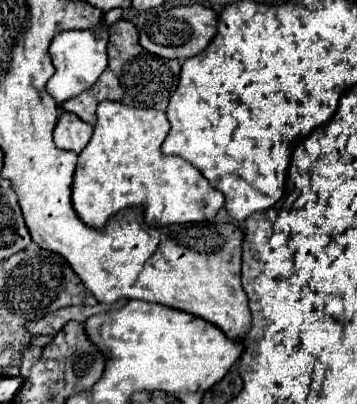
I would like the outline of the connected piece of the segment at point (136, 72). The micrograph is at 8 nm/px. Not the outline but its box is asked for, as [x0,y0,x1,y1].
[60,19,180,125]

